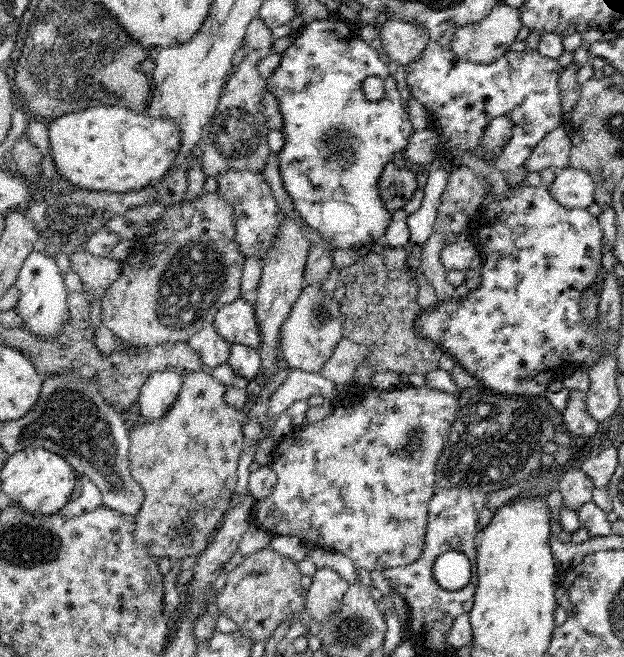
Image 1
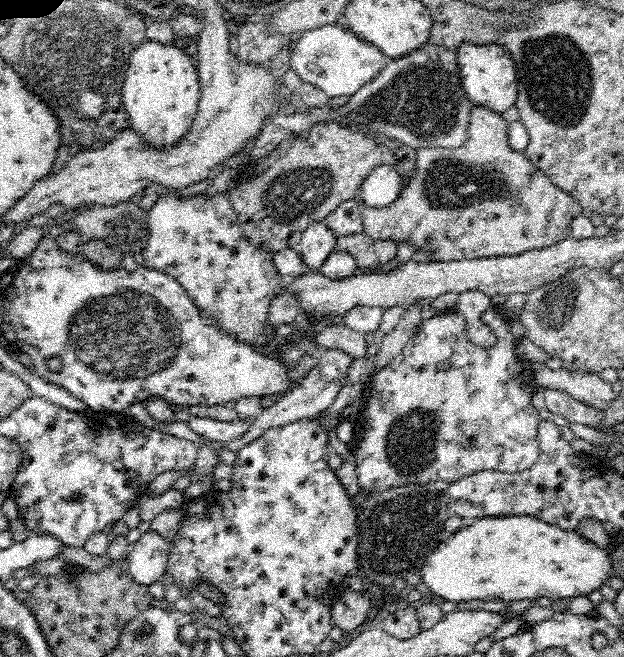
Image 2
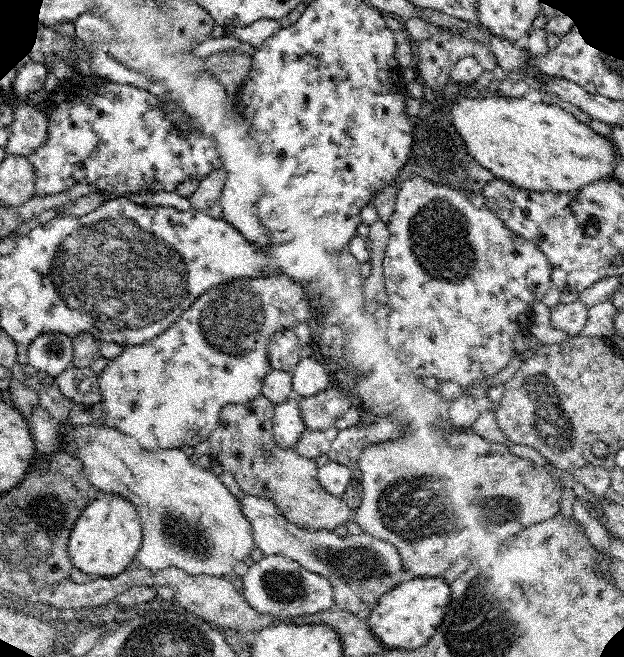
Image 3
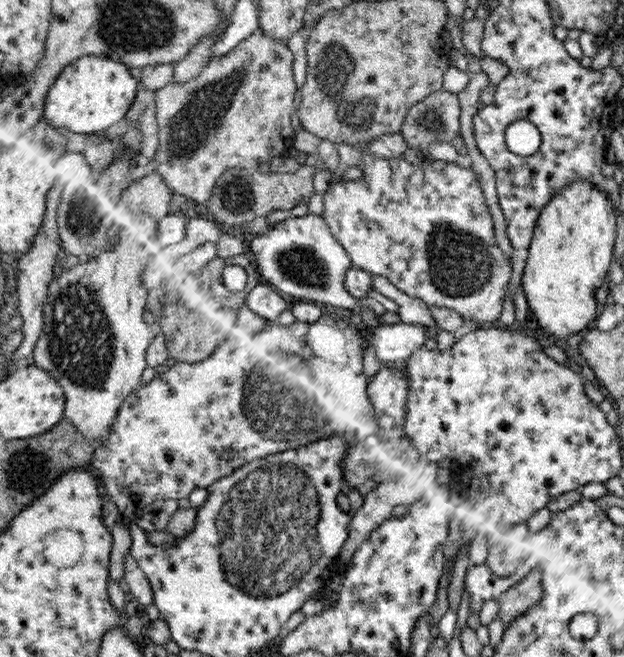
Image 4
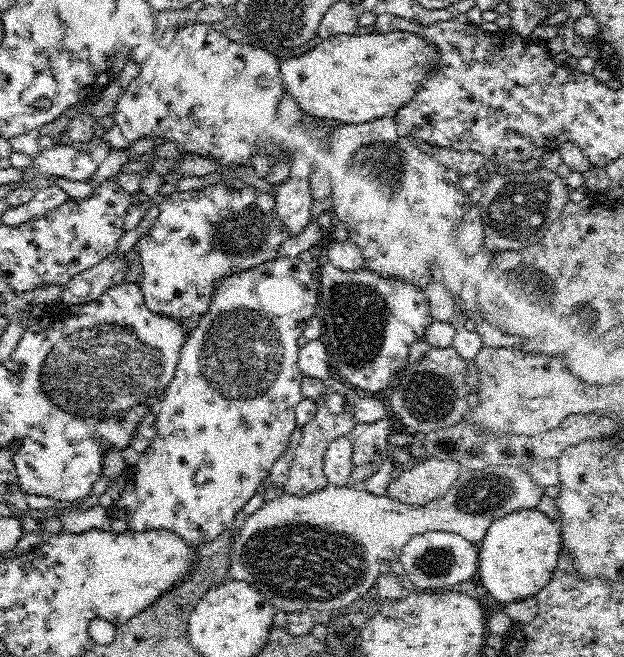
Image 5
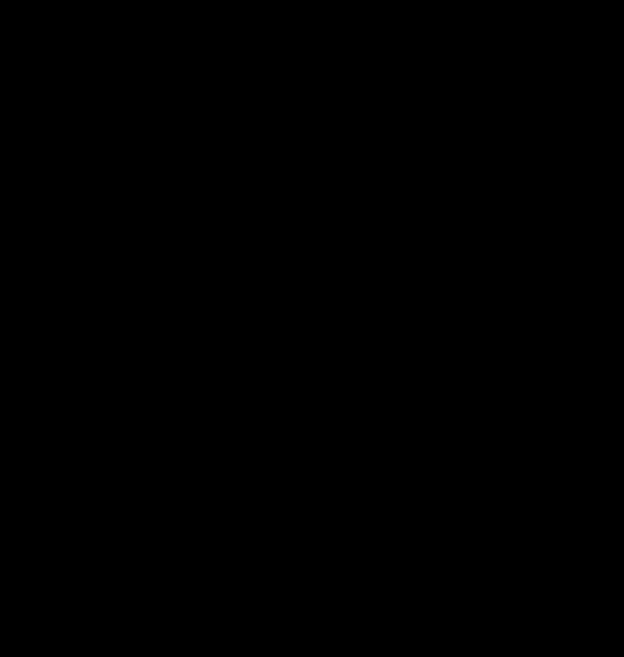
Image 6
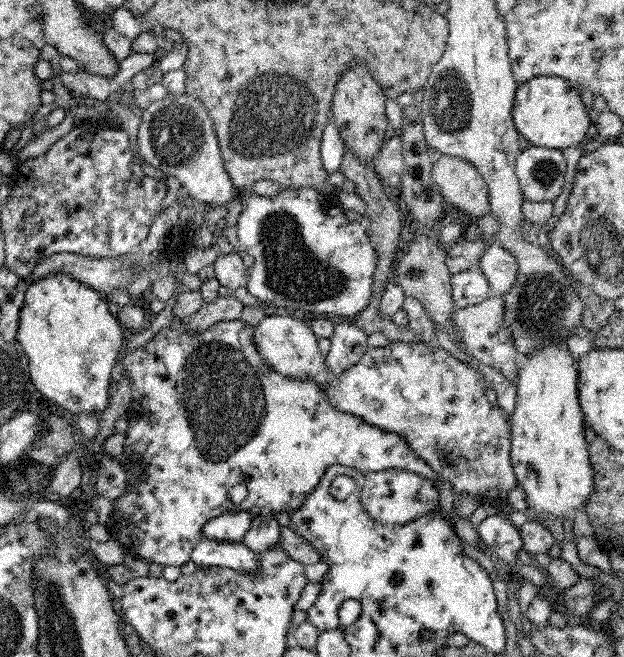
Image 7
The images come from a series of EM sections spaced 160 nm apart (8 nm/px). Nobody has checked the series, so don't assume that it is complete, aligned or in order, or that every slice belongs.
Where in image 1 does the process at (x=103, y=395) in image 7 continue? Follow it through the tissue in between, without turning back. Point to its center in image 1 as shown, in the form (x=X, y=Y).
(x=512, y=616)

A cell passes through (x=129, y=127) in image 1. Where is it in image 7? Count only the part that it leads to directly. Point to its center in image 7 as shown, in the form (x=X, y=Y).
(x=618, y=399)

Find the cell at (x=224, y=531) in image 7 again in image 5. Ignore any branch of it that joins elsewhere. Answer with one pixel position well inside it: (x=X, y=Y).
(x=64, y=160)

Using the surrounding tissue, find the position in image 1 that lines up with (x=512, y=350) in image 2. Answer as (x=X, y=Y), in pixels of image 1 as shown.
(x=306, y=529)

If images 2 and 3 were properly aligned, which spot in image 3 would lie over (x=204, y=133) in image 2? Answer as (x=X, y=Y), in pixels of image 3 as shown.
(x=159, y=490)

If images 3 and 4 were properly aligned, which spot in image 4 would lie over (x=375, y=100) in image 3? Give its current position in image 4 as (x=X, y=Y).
(x=537, y=384)

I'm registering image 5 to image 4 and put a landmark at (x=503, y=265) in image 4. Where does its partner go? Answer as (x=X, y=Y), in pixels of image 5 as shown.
(x=380, y=135)

